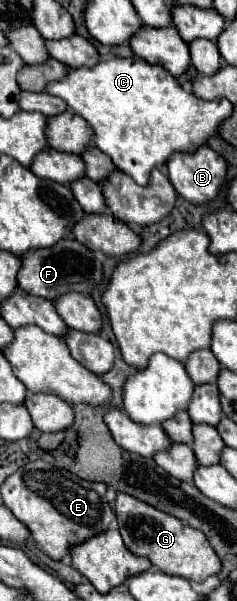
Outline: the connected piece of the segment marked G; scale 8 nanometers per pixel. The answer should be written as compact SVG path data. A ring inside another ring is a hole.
M124 492L116 496L114 514L118 518L118 530L128 550L138 556L146 556L152 562L152 566L156 566L160 572L166 572L170 576L182 576L186 580L204 582L208 576L220 570L220 560L208 544L206 536L200 530L180 522L178 518L160 512L154 506L148 506L146 502L140 502L138 498L132 498Z

